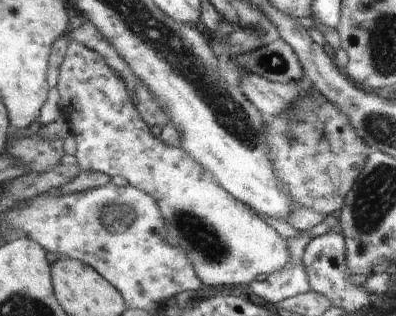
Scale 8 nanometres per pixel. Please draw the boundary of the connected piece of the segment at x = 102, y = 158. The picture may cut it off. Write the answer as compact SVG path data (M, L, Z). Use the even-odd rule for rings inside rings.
M76 41L68 43L60 67L58 91L64 103L62 113L68 117L66 120L70 123L71 135L77 141L75 156L81 171L96 171L111 178L120 175L130 186L151 196L164 219L166 241L172 247L184 251L186 259L192 261L194 273L204 287L248 285L258 275L267 276L282 269L290 261L288 241L250 211L250 207L238 203L236 197L228 193L196 159L190 157L188 151L184 151L184 147L168 145L160 137L153 135L140 111L132 105L128 87L118 77L120 75L116 76L116 73L108 67L108 63L95 50L87 49Z

